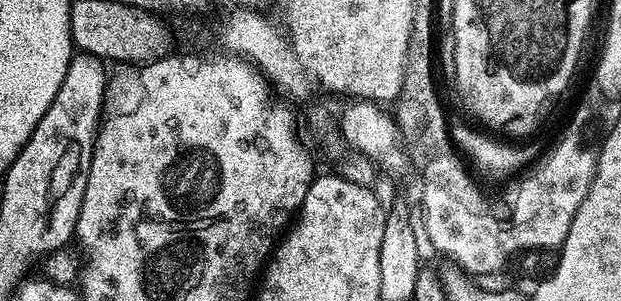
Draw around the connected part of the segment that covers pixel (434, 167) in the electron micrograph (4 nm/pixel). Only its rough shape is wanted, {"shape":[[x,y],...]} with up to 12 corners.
{"shape":[[439,156],[420,171],[420,217],[435,249],[470,275],[518,253],[487,230],[470,171]]}

